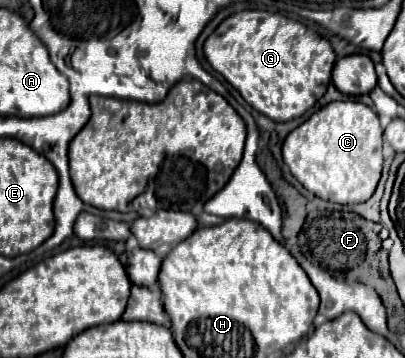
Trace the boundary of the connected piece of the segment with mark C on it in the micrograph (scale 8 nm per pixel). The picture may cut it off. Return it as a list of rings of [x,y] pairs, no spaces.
[[[330,102],[286,136],[282,160],[314,196],[336,204],[366,202],[374,194],[382,172],[382,126],[366,104]]]

